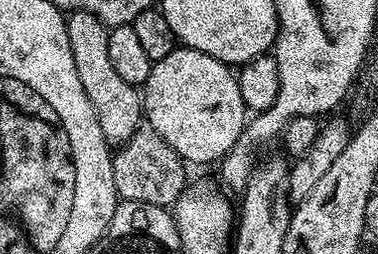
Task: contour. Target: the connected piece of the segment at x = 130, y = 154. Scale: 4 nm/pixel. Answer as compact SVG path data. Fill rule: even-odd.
M141 126L133 138L114 149L111 165L113 186L119 200L145 202L149 206L170 209L188 187L188 165L175 153L173 146L169 146L169 142L165 142L165 138L161 138L161 134L149 126Z

